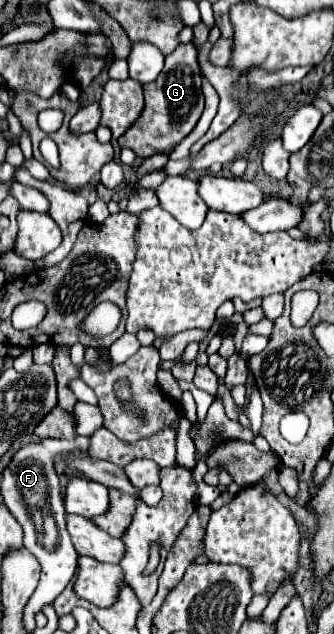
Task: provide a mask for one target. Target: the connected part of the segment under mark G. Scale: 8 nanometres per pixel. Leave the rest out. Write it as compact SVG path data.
M181 44L169 56L165 56L165 68L155 82L145 84L145 108L141 116L131 124L131 128L119 138L121 148L133 150L139 158L149 158L153 154L169 154L197 124L203 112L203 92L201 92L201 70L197 64L195 46Z

